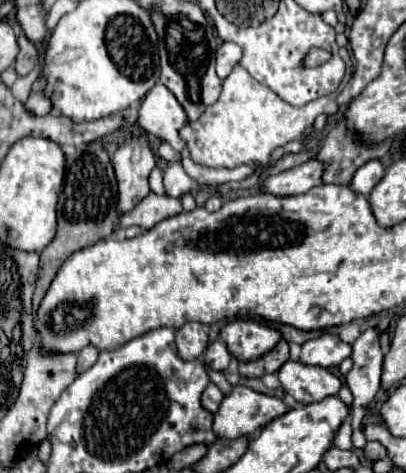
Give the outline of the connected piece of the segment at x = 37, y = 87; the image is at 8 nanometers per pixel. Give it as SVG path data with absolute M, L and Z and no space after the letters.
M43 77L37 79L37 83L33 85L33 91L31 91L31 97L27 99L25 103L25 109L31 111L31 115L47 115L51 111L51 103L47 103L47 97L43 95Z

